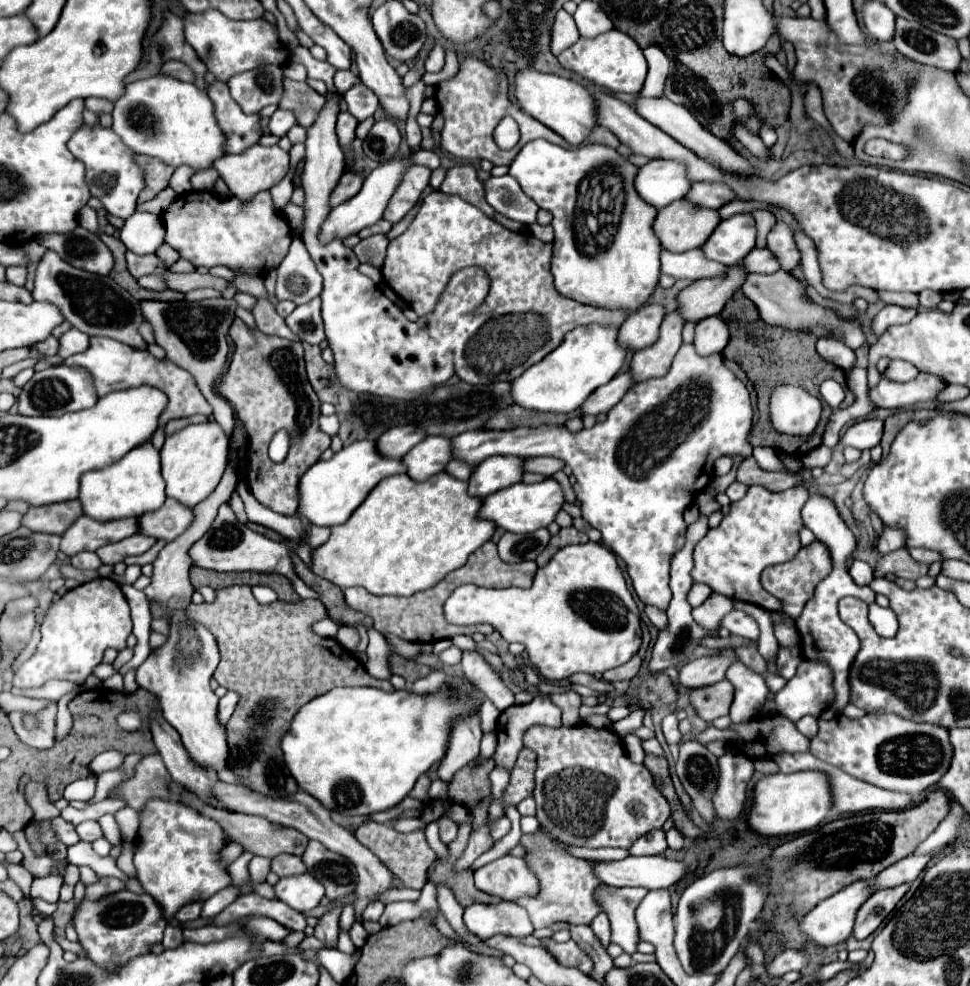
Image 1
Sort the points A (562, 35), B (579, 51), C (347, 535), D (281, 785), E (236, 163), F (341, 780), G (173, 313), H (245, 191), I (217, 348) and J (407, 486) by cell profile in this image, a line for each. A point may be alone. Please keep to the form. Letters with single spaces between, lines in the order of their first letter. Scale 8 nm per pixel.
A
B
C J
D
E H
F
G I

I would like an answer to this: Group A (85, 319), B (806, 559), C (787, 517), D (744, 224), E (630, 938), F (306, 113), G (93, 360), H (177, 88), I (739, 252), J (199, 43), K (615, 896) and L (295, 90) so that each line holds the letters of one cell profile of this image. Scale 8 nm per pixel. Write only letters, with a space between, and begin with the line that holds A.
A
B
C
D I
E K
F L
G
H
J

